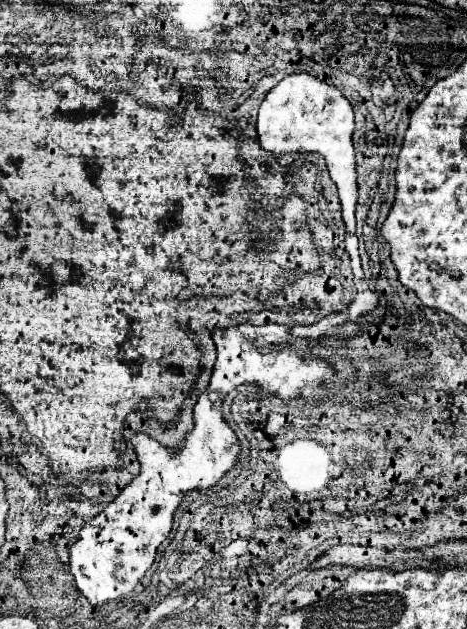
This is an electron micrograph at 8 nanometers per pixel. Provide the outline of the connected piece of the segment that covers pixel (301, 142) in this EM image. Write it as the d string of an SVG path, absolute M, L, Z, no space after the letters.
M309 73L287 75L279 85L275 85L261 103L257 117L259 143L265 151L277 155L289 151L315 151L325 157L331 179L339 189L339 201L345 209L357 201L355 151L351 141L353 125L353 107L343 93L335 85L327 85Z

